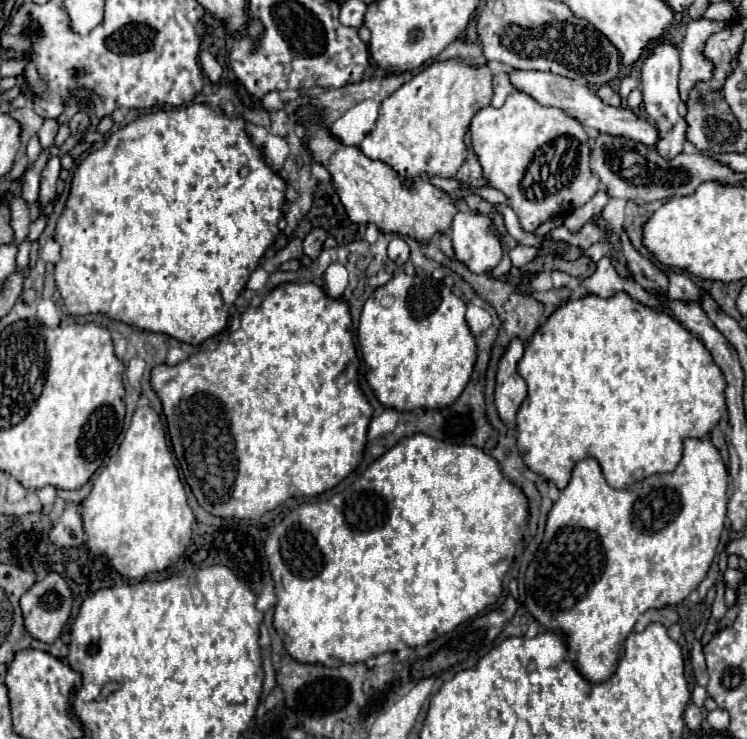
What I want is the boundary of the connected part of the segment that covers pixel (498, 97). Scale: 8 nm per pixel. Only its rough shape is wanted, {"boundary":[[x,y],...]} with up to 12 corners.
{"boundary":[[507,71],[493,75],[491,107],[503,107],[513,93]]}

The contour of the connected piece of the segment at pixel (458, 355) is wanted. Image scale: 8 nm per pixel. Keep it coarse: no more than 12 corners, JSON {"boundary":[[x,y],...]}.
{"boundary":[[395,275],[363,305],[365,379],[395,411],[455,403],[465,303]]}

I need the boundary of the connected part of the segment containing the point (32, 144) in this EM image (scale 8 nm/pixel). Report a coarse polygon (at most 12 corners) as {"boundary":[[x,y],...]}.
{"boundary":[[33,135],[27,143],[29,167],[37,161],[43,147]]}

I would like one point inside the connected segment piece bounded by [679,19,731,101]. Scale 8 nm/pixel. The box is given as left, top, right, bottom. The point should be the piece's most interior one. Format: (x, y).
(695, 67)

